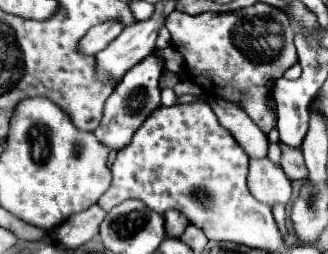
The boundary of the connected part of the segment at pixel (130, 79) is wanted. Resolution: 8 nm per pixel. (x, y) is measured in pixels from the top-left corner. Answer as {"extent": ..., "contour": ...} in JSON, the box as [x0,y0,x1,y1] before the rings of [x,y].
{"extent":[95,53,177,151],"contour":[[[157,53],[147,55],[141,63],[137,63],[133,69],[129,69],[125,73],[121,83],[113,91],[113,95],[107,99],[103,119],[101,119],[101,127],[97,127],[95,135],[97,135],[97,139],[101,139],[101,143],[109,145],[109,149],[113,149],[113,151],[123,149],[131,141],[131,135],[151,115],[151,111],[155,111],[161,105],[161,99],[163,99],[163,105],[167,105],[167,107],[175,105],[177,95],[173,93],[171,87],[161,89],[161,95],[159,95],[159,77],[165,69],[163,65],[165,65],[165,61]]]}

